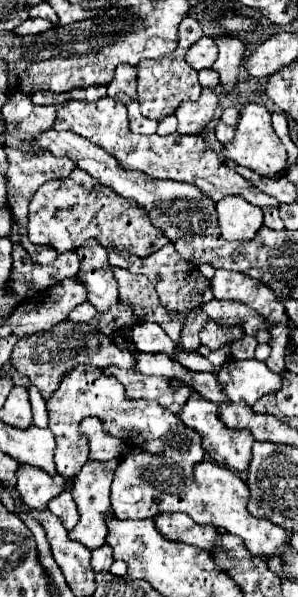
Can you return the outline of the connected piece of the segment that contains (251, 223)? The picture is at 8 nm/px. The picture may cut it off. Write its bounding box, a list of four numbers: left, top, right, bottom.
[216,195,262,241]

